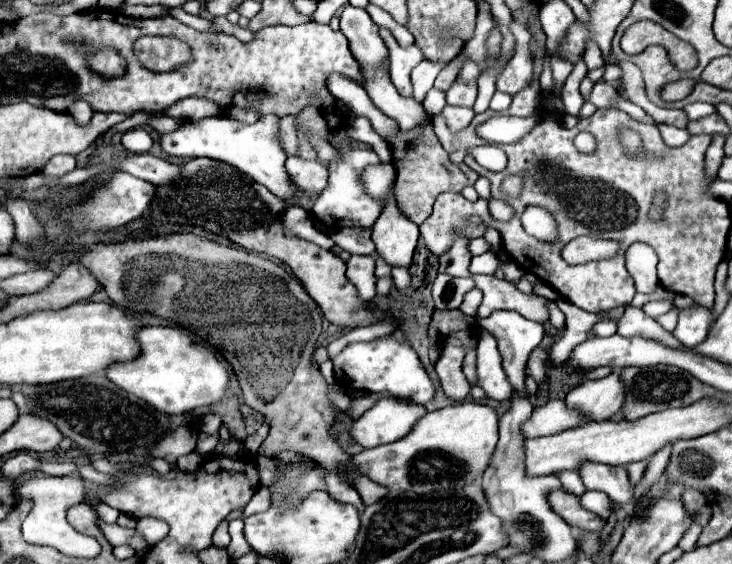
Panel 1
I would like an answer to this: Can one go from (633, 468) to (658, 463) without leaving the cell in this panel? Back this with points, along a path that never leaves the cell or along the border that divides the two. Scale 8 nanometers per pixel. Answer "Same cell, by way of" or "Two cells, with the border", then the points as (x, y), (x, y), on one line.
Two cells, with the border (633, 487), (644, 478), (644, 472), (648, 468), (648, 462), (650, 462), (649, 459)

